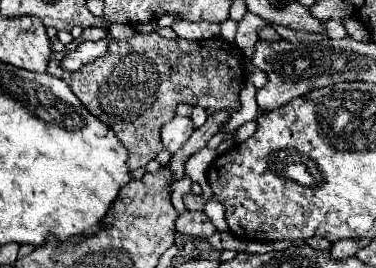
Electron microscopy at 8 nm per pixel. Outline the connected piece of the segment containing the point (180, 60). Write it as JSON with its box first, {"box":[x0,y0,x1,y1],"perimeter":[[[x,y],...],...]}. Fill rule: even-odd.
{"box":[48,27,246,169],"perimeter":[[[100,27],[84,29],[84,33],[74,39],[66,51],[52,53],[48,63],[48,73],[66,81],[72,93],[84,103],[84,107],[108,123],[124,147],[130,151],[128,167],[138,169],[146,167],[160,151],[160,129],[164,123],[174,119],[178,103],[198,103],[208,111],[238,111],[240,109],[240,91],[244,85],[246,61],[244,53],[220,37],[188,41],[188,39],[164,39],[158,33],[134,33],[128,39],[110,41],[108,53],[80,67],[78,71],[64,71],[60,61],[68,51],[78,47],[84,41],[106,39],[106,31]],[[114,111],[132,111],[130,115],[114,117],[106,113]]]}

